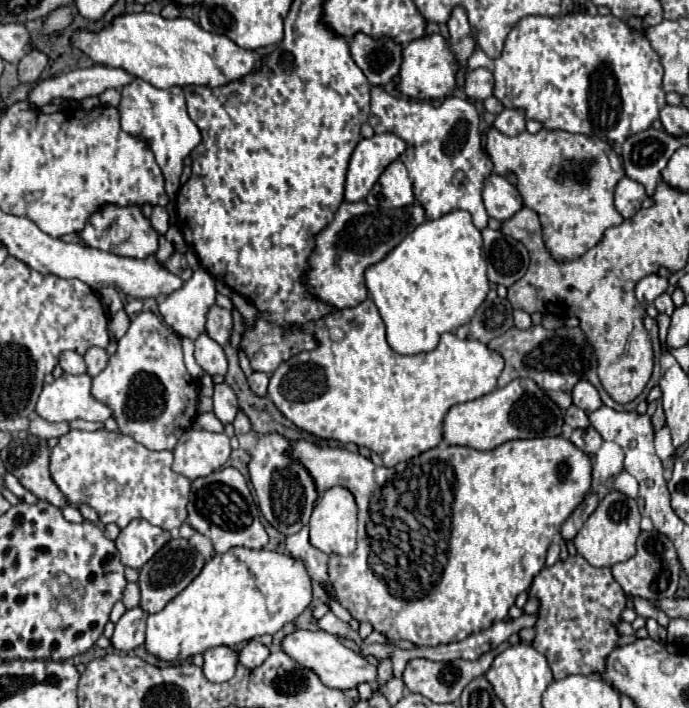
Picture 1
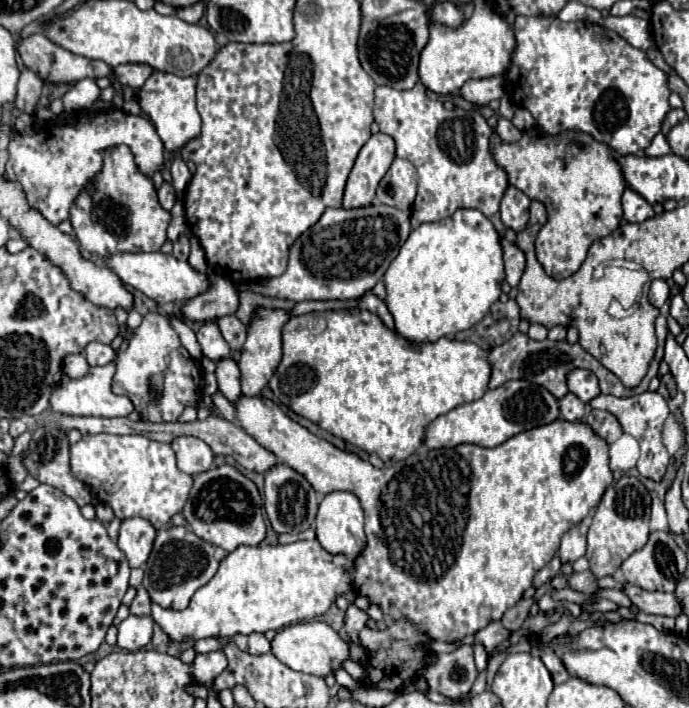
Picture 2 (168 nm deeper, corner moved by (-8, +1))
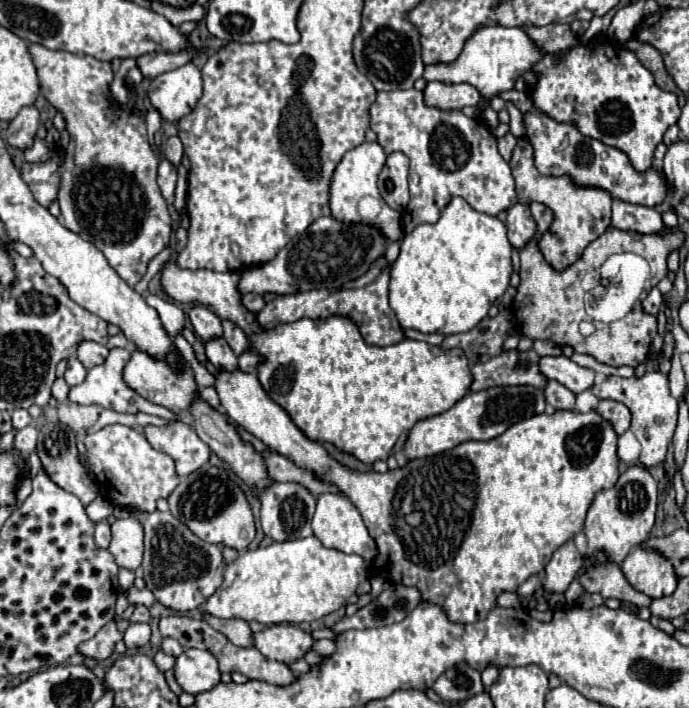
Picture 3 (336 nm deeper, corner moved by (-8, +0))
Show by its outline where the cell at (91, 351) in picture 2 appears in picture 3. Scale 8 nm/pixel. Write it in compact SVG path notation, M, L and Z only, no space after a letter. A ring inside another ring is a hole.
M81 341L77 347L77 359L83 363L85 369L101 365L105 361L107 353L109 353L109 349L95 341Z

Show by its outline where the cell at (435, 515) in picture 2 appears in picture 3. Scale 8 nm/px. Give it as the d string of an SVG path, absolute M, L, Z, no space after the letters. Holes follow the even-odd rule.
M217 369L215 389L223 411L237 425L277 453L291 457L297 465L335 483L341 493L353 501L379 547L375 573L393 583L415 585L423 593L423 601L441 605L455 623L475 623L483 619L497 605L495 599L499 593L515 591L531 575L541 573L551 555L583 531L585 513L595 493L611 489L619 477L617 433L595 409L589 413L557 409L553 415L533 415L517 421L495 439L465 441L445 453L409 461L395 471L359 473L331 459L321 443L307 439L287 411L267 397L257 373Z

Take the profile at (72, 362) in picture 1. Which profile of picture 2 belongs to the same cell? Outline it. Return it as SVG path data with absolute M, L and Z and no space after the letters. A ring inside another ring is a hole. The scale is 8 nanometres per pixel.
M71 354L63 360L63 372L69 378L83 378L87 374L87 370L89 370L89 364L83 354Z

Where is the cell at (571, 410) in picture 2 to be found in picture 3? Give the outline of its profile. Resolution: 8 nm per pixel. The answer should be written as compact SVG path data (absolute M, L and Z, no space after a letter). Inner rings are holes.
M557 381L545 383L545 401L553 409L573 409L575 407L575 395L567 387L559 385Z

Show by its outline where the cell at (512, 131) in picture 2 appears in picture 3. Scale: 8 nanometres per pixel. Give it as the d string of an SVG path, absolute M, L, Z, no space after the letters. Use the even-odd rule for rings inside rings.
M507 133L505 137L501 137L501 139L497 141L499 153L501 153L501 157L503 157L505 161L511 159L511 153L513 153L513 149L515 149L515 143L517 143L517 139L515 139L511 133Z

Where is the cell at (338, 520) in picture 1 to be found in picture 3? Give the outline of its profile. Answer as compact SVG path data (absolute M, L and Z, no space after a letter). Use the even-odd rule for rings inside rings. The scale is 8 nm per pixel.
M325 493L317 499L317 511L313 515L313 533L315 537L327 547L327 549L337 549L343 553L355 553L361 555L367 561L373 561L377 557L377 545L373 537L367 533L367 527L357 511L357 507L345 497L345 495L335 495L335 493Z

